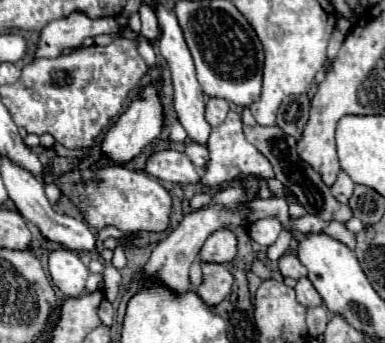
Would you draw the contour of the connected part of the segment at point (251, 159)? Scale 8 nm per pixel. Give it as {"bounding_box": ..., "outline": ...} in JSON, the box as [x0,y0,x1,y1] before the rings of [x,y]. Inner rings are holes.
{"bounding_box":[201,110,273,198],"outline":[[[231,110],[231,112],[227,114],[225,122],[219,124],[219,126],[215,126],[215,128],[211,130],[207,148],[209,148],[209,152],[211,152],[211,158],[209,158],[209,166],[207,166],[207,170],[205,170],[205,176],[201,178],[203,184],[207,184],[207,186],[211,186],[211,188],[219,188],[219,186],[223,186],[223,184],[233,182],[233,180],[239,178],[239,176],[249,176],[249,174],[251,174],[251,176],[257,176],[259,182],[261,182],[261,194],[259,194],[259,196],[261,196],[261,198],[273,196],[273,194],[269,192],[269,188],[265,186],[265,178],[271,178],[271,176],[273,176],[273,168],[269,166],[269,160],[267,160],[251,142],[247,142],[245,132],[243,132],[243,124],[241,124],[241,116],[239,116],[237,112]]]}

